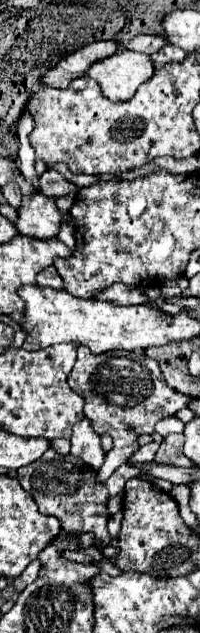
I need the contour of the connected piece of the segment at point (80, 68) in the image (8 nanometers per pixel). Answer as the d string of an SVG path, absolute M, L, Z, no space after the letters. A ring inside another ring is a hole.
M96 41L96 43L90 43L90 45L70 53L68 57L64 57L54 69L50 69L42 77L42 83L46 83L48 87L64 89L72 79L78 79L78 77L86 75L86 71L90 69L90 63L106 59L106 57L118 53L120 49L122 49L122 45L118 41Z

